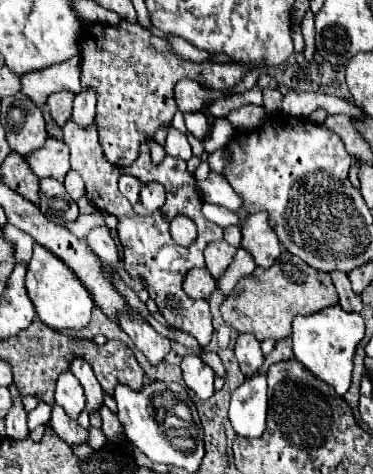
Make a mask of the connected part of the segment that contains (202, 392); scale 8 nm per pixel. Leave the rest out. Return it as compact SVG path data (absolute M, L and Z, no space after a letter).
M185 355L183 361L181 361L181 371L183 371L185 385L189 389L193 389L199 399L205 401L205 399L209 399L213 395L213 391L215 391L213 389L215 373L197 355Z

